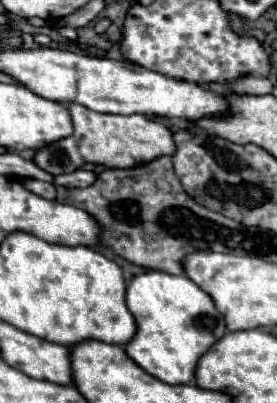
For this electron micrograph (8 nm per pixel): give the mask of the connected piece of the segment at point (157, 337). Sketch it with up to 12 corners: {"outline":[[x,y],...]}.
{"outline":[[147,271],[127,287],[127,355],[169,385],[191,383],[227,333],[187,275]]}

